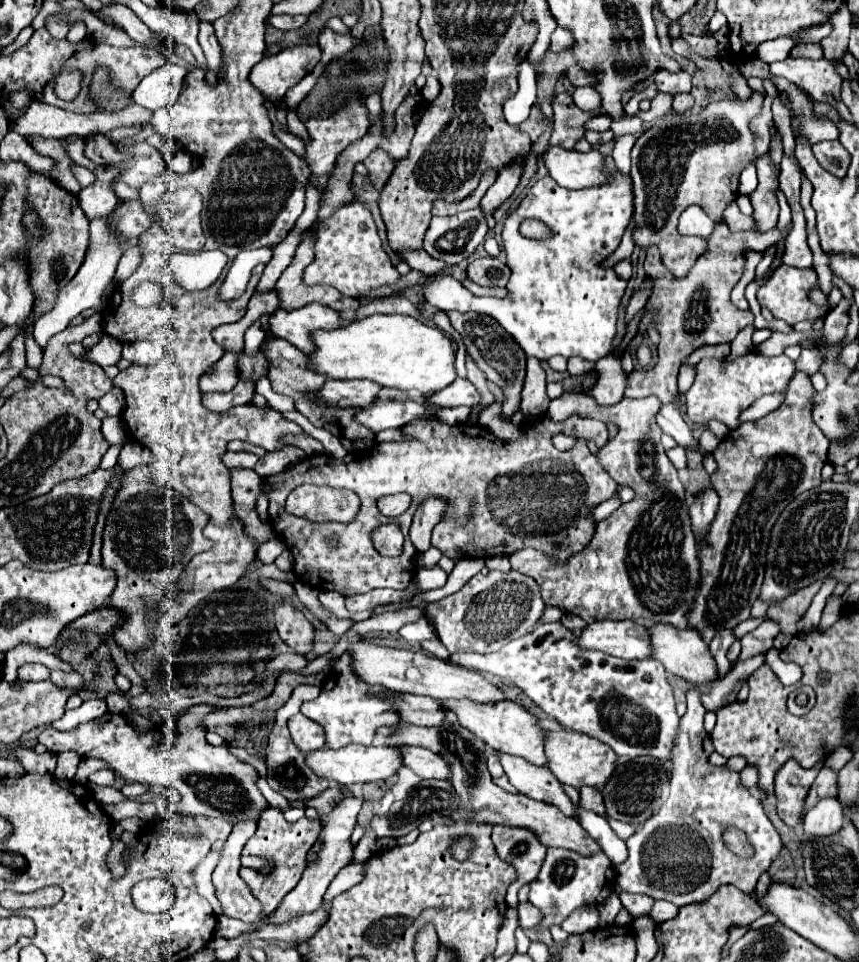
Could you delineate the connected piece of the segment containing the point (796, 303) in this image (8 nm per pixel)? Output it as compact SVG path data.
M780 265L772 277L766 279L766 283L758 289L758 301L762 307L768 307L770 313L774 315L774 319L782 319L788 325L796 325L800 321L816 321L816 319L826 319L826 313L830 313L834 309L832 303L826 305L816 305L814 301L810 301L808 293L810 289L818 287L818 275L814 269L796 269L790 265Z

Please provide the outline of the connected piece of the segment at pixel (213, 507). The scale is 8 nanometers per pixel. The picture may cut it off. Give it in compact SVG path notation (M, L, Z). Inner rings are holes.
M159 222L154 223L155 230L152 233L144 233L138 239L140 245L140 253L142 253L142 263L138 265L138 269L132 273L132 277L128 277L125 281L118 285L118 293L112 295L112 301L108 303L108 307L104 309L102 317L104 317L104 331L106 335L118 339L118 341L136 341L136 339L146 339L146 341L164 341L164 349L155 349L154 361L148 364L148 367L138 367L132 364L126 371L120 371L116 377L116 387L120 387L124 391L126 407L122 413L122 419L128 423L128 429L132 433L132 437L136 441L140 441L142 445L146 445L152 451L153 461L151 465L152 479L159 487L170 487L182 495L186 495L188 499L192 499L192 503L196 503L198 507L202 507L206 513L210 513L210 523L206 527L206 537L210 541L214 541L214 547L206 553L198 553L192 557L190 565L186 565L186 569L180 573L178 581L170 585L168 589L168 597L162 599L158 613L160 613L160 621L152 631L152 637L158 637L158 633L168 631L172 625L180 623L188 611L198 605L204 597L208 597L212 591L220 591L226 589L230 585L234 585L240 577L244 577L248 565L254 561L256 557L256 549L258 545L254 545L252 539L248 539L242 531L242 523L232 515L232 497L230 497L230 473L228 469L222 465L220 457L226 453L226 445L232 440L249 441L250 443L266 449L266 451L276 451L282 447L280 437L286 433L302 433L302 427L286 421L278 411L274 409L258 409L254 405L242 405L233 407L222 413L208 411L202 405L202 393L198 387L198 379L200 375L212 367L222 355L224 349L214 343L212 339L212 331L218 325L224 323L234 323L240 321L246 313L248 301L262 277L265 264L258 264L254 269L246 291L242 293L242 297L232 299L232 301L222 301L218 297L218 291L184 291L176 279L172 277L172 269L170 269L170 257L174 253L178 253L178 249L173 244L172 237L159 226ZM141 281L156 281L162 285L164 296L158 305L152 307L138 307L132 299L130 293L134 291L134 287Z

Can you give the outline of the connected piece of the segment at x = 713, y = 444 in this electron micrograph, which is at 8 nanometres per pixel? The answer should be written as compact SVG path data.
M706 429L706 431L700 435L700 447L702 447L702 451L706 451L706 453L712 453L719 444L720 440L710 429Z

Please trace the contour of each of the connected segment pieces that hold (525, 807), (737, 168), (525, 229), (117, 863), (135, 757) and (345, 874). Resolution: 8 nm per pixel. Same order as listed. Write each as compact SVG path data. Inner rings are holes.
M398 725L396 731L386 737L386 745L418 745L426 747L434 753L440 753L448 765L452 767L452 785L460 795L460 805L456 811L448 815L452 821L478 821L486 825L502 825L502 827L520 827L530 829L538 841L546 847L564 847L576 851L580 855L600 853L598 843L582 829L582 825L572 819L564 817L562 811L548 803L538 803L520 793L508 793L492 783L492 777L486 769L484 747L486 743L472 735L468 729L460 725L438 725L438 727L418 727L418 725Z
M752 93L752 99L742 101L718 101L704 107L700 113L684 113L684 115L670 115L660 119L658 123L650 125L644 133L638 135L634 149L632 149L632 183L634 183L634 241L640 247L656 245L660 249L662 261L666 269L674 277L686 277L690 267L696 259L706 251L706 241L702 237L684 237L678 233L678 217L680 213L690 207L698 205L706 211L712 221L722 221L724 207L734 201L738 193L738 177L746 165L756 161L754 157L754 135L750 131L750 119L756 117L762 109L764 97L760 93Z
M524 221L520 225L520 231L522 231L522 235L526 235L530 239L546 239L546 237L550 237L550 229L540 221Z
M121 839L112 840L112 848L107 856L107 866L116 878L122 877L126 871L122 861L124 849L125 844Z
M200 703L192 707L178 723L164 721L162 725L150 729L150 733L138 733L124 715L106 711L104 717L78 725L70 731L56 731L52 727L46 727L38 735L38 743L42 743L50 753L76 751L80 757L102 759L128 781L176 787L182 795L182 807L174 811L176 815L226 817L232 823L238 823L248 817L260 815L268 807L268 803L254 785L258 771L252 765L236 759L226 745L212 747L206 743L204 715L216 709L218 705Z
M364 861L362 863L350 863L348 867L344 867L336 877L334 877L334 881L330 883L330 887L328 887L328 891L326 891L326 895L324 895L324 901L326 901L326 905L330 907L330 903L338 893L342 893L342 891L348 891L350 887L354 887L354 885L358 885L360 881L362 881L362 877L364 877Z

